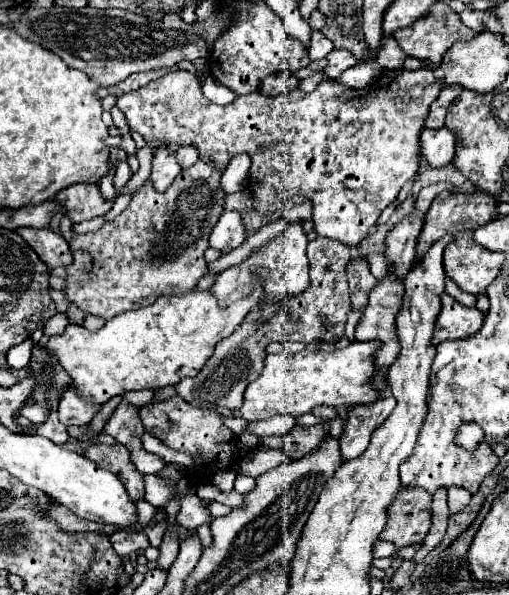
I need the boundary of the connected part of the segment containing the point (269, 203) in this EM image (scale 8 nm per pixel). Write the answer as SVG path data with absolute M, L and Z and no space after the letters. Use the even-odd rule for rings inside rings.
M398 69L392 75L384 73L378 83L368 89L348 89L334 81L324 81L310 95L302 95L302 91L294 89L284 95L266 97L256 91L240 95L234 103L222 107L202 95L194 73L174 71L138 91L120 95L116 107L126 115L128 127L140 133L148 147L192 145L198 149L200 157L216 165L222 173L232 157L248 153L252 159L248 191L254 195L254 209L264 219L280 211L292 195L300 193L312 201L312 221L318 237L358 245L368 235L370 227L376 225L380 213L398 197L398 191L418 173L420 133L428 107L440 91L440 81L432 71Z

